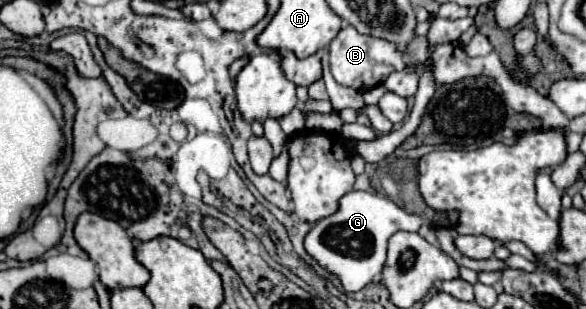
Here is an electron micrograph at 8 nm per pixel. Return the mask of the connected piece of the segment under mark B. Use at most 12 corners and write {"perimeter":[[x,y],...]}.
{"perimeter":[[343,27],[329,45],[335,81],[361,93],[407,61],[421,67],[427,41],[405,53]]}

